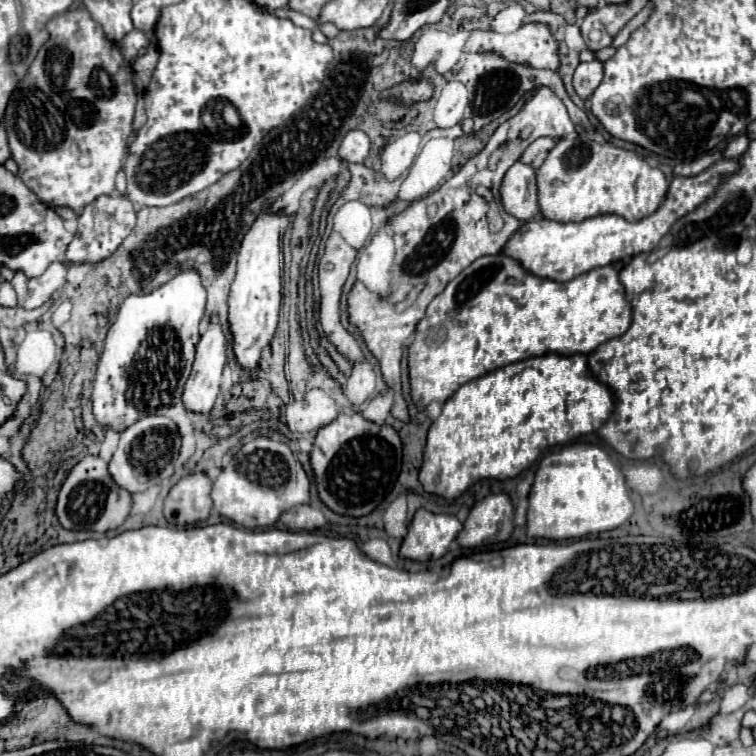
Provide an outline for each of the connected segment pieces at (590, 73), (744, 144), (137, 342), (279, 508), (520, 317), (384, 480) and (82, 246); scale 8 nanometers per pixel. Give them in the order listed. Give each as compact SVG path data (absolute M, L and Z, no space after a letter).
M595 59L591 63L579 63L579 67L575 69L575 75L573 75L573 87L575 87L577 95L585 101L595 91L595 87L601 83L601 79L603 79L601 61Z
M747 133L737 135L731 143L725 145L725 149L723 149L723 157L741 157L741 155L747 151L749 143L751 143L751 139L749 139Z
M185 269L169 283L157 287L157 291L129 295L123 301L115 323L109 327L93 381L93 413L99 423L121 431L143 415L165 415L167 409L181 399L195 359L195 343L199 341L199 321L205 311L205 299L207 291L201 283L201 275L195 269Z
M257 435L239 449L233 461L215 479L211 497L221 515L247 529L273 527L283 513L297 505L307 505L311 499L309 477L301 461L293 455L287 443L267 435Z
M505 253L483 255L461 271L441 295L437 295L427 315L417 323L417 333L409 345L409 381L411 399L419 407L427 407L431 401L447 401L461 385L477 379L499 367L545 355L549 351L561 355L585 353L589 355L601 343L621 337L633 321L633 307L625 297L619 269L613 265L593 269L567 283L551 281L529 273L519 261Z
M341 413L335 421L317 431L311 467L317 479L321 501L335 513L361 517L371 513L393 489L401 471L401 437L391 425L367 421L361 413Z
M101 195L93 203L89 203L77 223L77 233L75 239L69 243L63 261L69 265L75 263L99 263L113 255L113 251L121 245L121 241L131 233L135 225L135 211L133 205L127 197L121 195Z

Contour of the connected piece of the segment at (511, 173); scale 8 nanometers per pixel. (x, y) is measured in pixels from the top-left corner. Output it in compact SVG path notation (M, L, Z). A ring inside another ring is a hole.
M517 161L503 177L501 201L505 211L521 221L529 221L537 215L537 171L527 163Z

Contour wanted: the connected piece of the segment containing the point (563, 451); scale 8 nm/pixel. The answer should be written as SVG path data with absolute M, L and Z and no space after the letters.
M575 443L553 449L539 461L529 493L527 537L579 539L583 535L611 531L633 513L629 489L621 469L605 448L593 443Z

